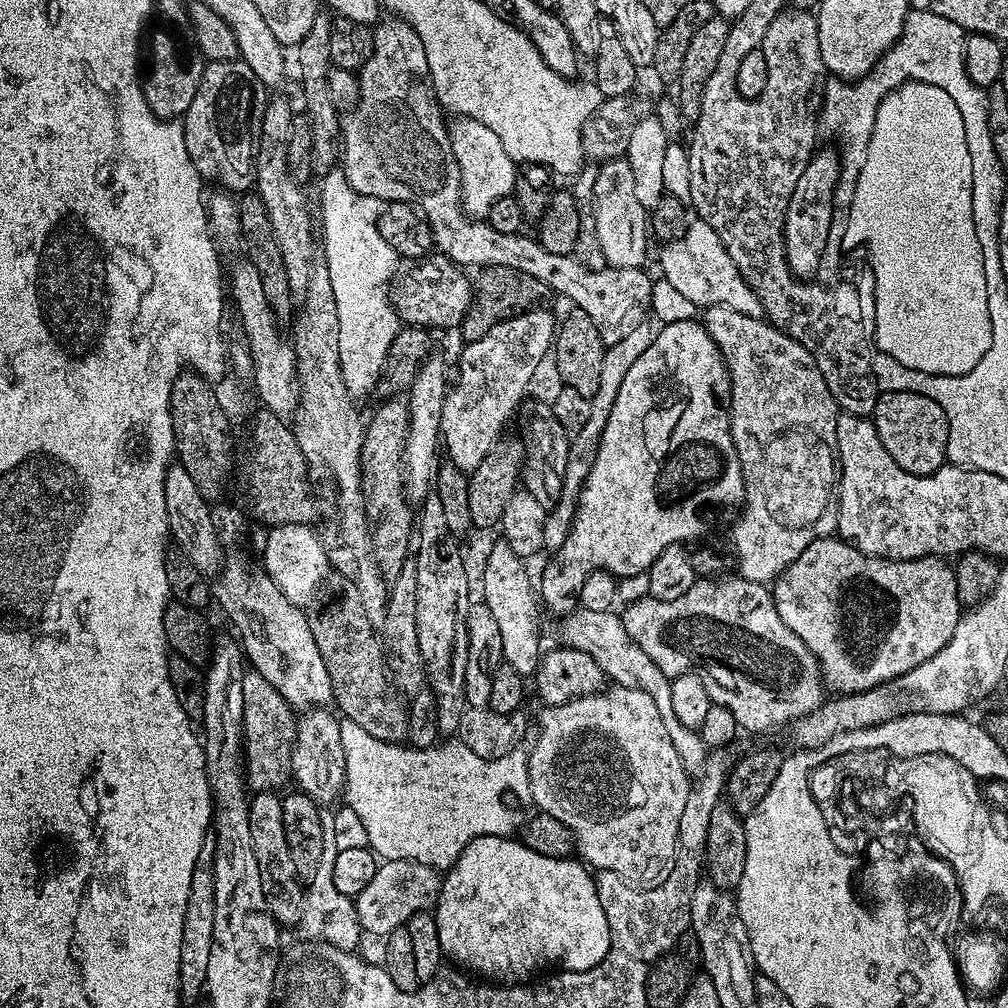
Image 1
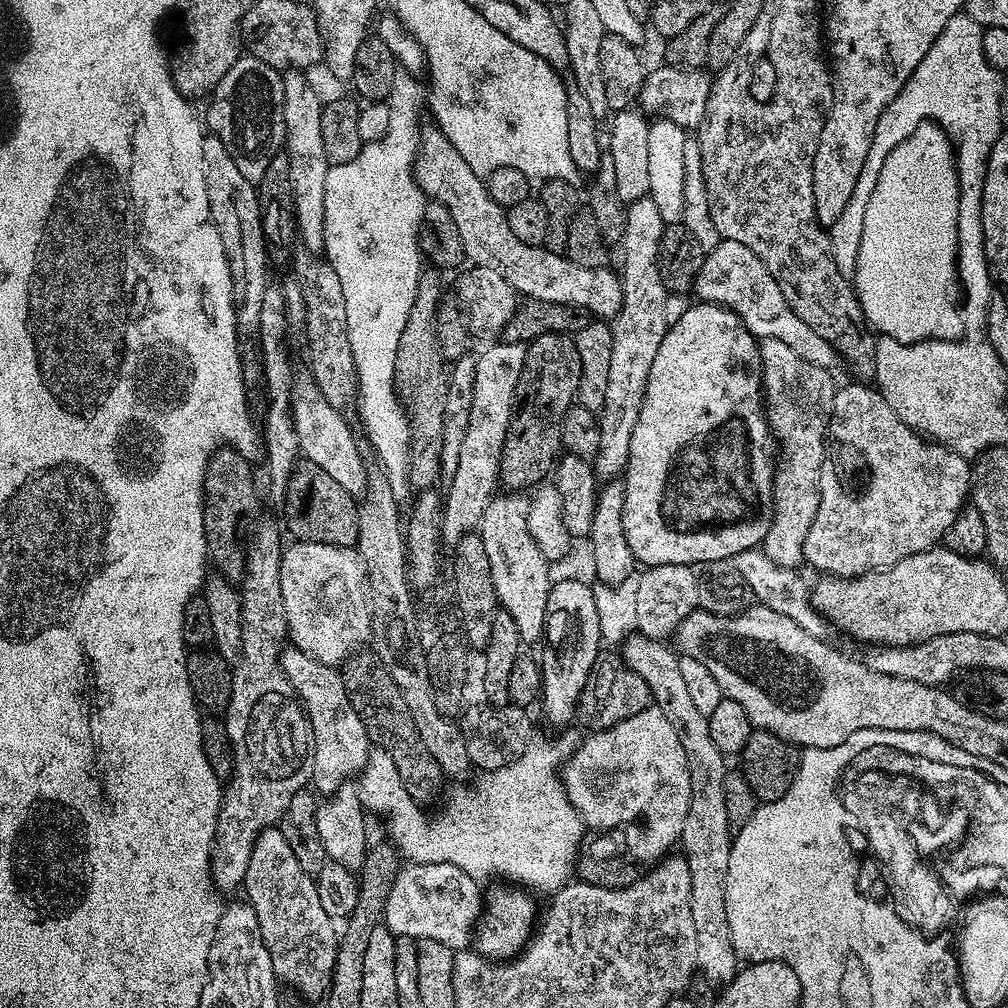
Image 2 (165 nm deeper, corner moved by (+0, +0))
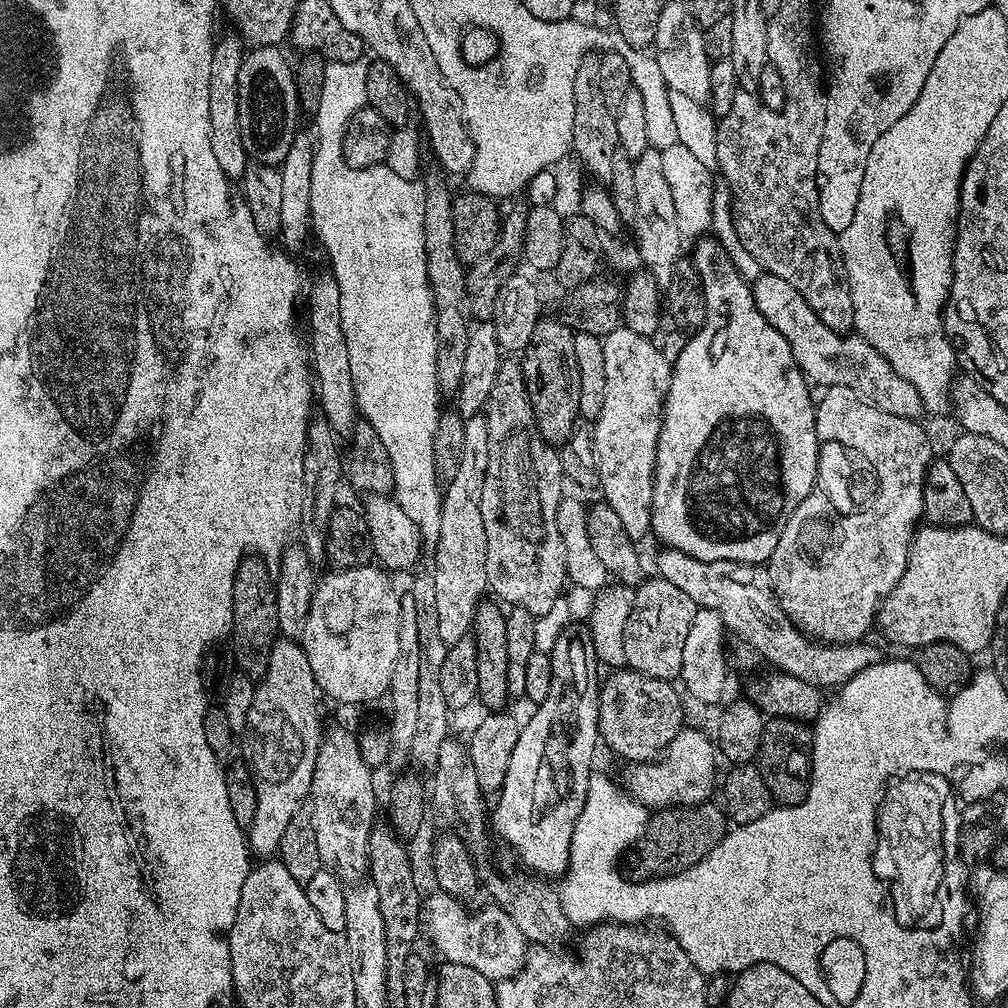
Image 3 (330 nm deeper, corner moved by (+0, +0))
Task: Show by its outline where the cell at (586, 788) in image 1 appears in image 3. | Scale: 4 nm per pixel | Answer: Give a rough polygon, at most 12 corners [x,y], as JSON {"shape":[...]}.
{"shape":[[685,726],[636,762],[626,791],[649,810],[706,804],[718,788],[713,737]]}

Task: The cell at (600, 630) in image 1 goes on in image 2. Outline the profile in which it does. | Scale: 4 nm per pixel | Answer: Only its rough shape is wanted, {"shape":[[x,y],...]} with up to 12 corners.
{"shape":[[629,635],[627,664],[686,750],[690,866],[699,975],[732,983],[726,922],[729,765],[694,706],[680,656]]}

